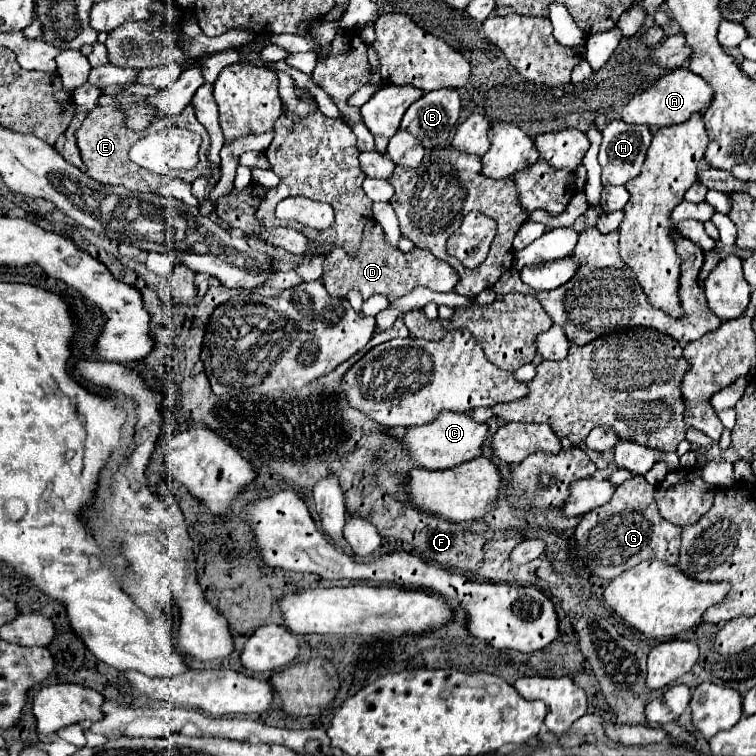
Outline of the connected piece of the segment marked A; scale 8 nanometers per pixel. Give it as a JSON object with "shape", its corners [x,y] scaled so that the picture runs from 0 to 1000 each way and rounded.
{"shape":[[[901,89],[874,102],[864,115],[851,120],[845,128],[837,128],[824,144],[824,160],[832,165],[856,165],[858,171],[898,165],[914,157],[914,152],[919,149],[933,149],[935,139],[940,136],[940,128],[943,118],[935,112],[935,107],[930,107],[930,102],[914,97],[911,91]]]}

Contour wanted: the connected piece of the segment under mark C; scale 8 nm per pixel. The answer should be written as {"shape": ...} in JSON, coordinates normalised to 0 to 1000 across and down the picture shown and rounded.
{"shape":[[[589,544],[570,562],[544,565],[530,581],[530,589],[544,599],[546,610],[552,610],[562,620],[597,620],[607,612],[631,607],[639,599],[639,586],[644,583],[647,562],[623,554],[618,546],[597,546]]]}

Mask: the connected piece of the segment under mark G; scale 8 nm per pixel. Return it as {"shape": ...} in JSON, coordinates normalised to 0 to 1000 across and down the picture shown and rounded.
{"shape":[[[840,628],[816,644],[806,665],[771,681],[766,697],[761,700],[761,713],[766,724],[763,731],[782,758],[808,769],[853,739],[874,739],[893,747],[898,739],[901,697],[872,681],[864,660],[864,644],[853,636],[853,631]]]}

